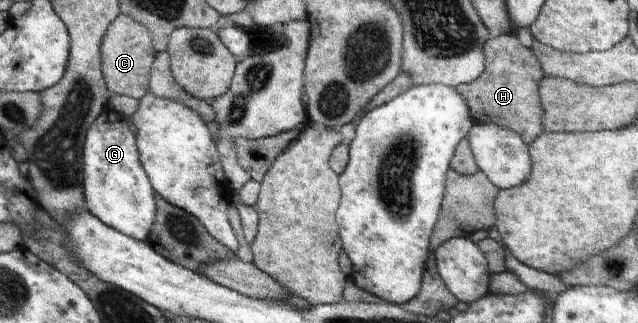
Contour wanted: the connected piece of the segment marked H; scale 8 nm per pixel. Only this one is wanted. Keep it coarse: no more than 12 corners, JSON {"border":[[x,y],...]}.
{"border":[[485,41],[483,74],[454,89],[475,123],[544,132],[533,51]]}

